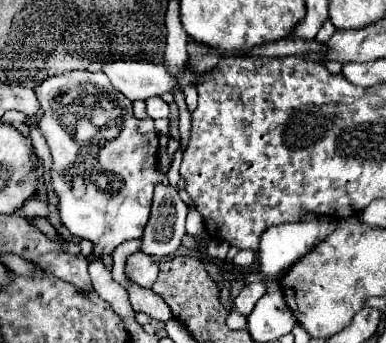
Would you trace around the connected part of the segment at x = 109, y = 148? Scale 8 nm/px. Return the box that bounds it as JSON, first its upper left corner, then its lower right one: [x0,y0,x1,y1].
[35,71,169,257]

